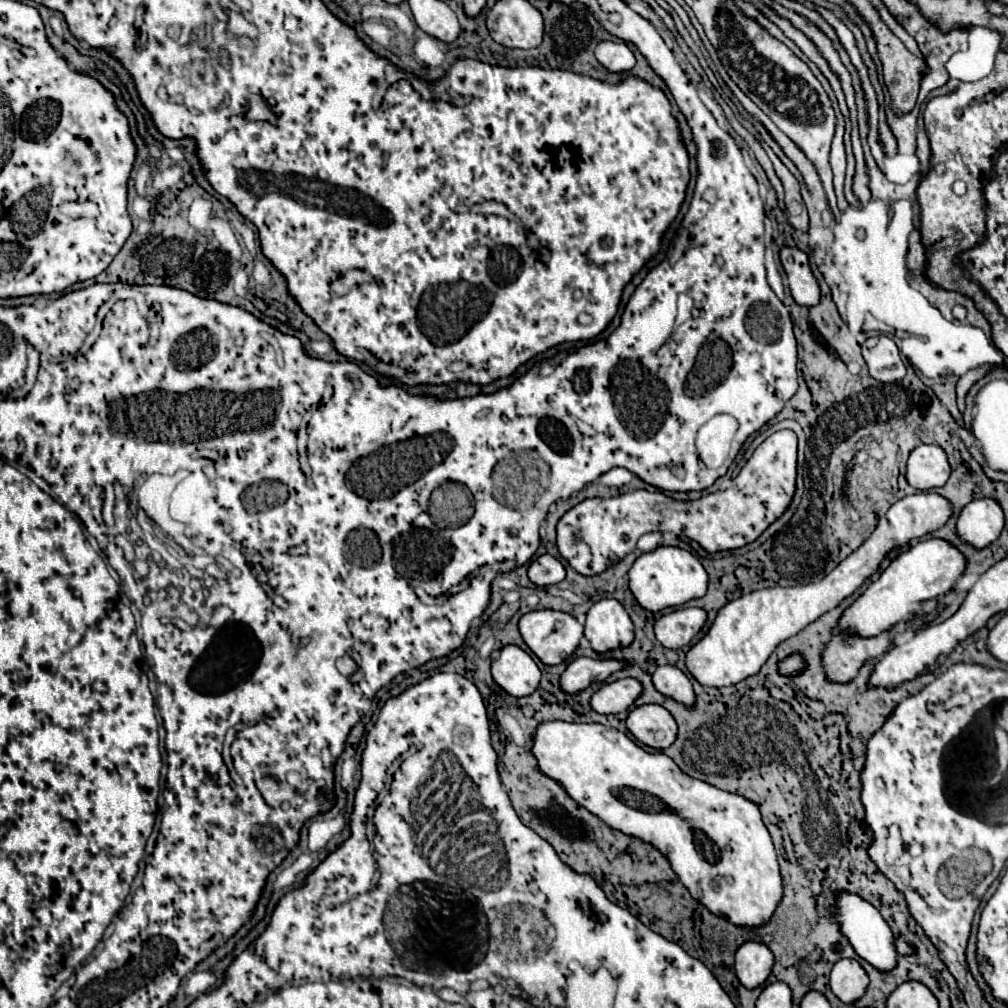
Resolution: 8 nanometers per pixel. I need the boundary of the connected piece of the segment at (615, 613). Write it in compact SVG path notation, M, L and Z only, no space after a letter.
M601 599L587 611L585 637L591 647L603 655L617 647L633 643L633 623L617 599Z

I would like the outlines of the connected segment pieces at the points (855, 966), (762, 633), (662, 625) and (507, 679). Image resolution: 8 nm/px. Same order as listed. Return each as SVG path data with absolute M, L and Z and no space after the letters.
M841 959L833 965L829 983L831 983L833 993L843 1003L853 1003L855 999L859 999L865 993L867 985L869 985L869 977L859 961Z
M915 493L903 497L891 505L885 517L879 519L869 539L819 583L761 589L727 603L719 611L707 635L687 651L687 671L705 687L727 687L755 675L781 641L797 635L811 621L835 609L843 599L851 597L873 573L877 573L885 555L893 547L905 547L911 539L919 539L943 527L949 517L949 501L939 493Z
M699 607L675 609L655 623L655 635L667 649L679 649L691 643L691 639L703 629L705 621L707 621L705 609Z
M507 645L491 663L495 683L511 697L531 695L541 679L541 671L529 653L517 645Z

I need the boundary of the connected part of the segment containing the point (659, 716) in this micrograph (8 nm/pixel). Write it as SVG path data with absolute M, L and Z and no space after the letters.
M661 705L635 707L627 717L627 729L637 741L657 751L667 749L677 737L677 723Z

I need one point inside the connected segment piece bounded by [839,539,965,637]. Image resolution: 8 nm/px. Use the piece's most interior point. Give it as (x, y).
(925, 572)

